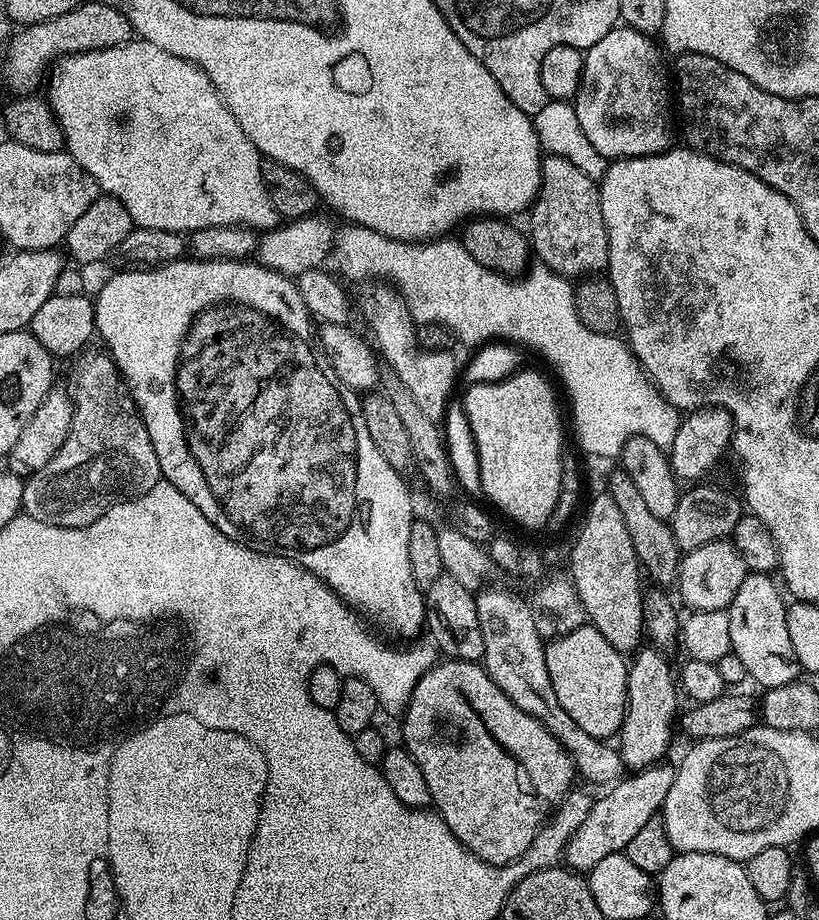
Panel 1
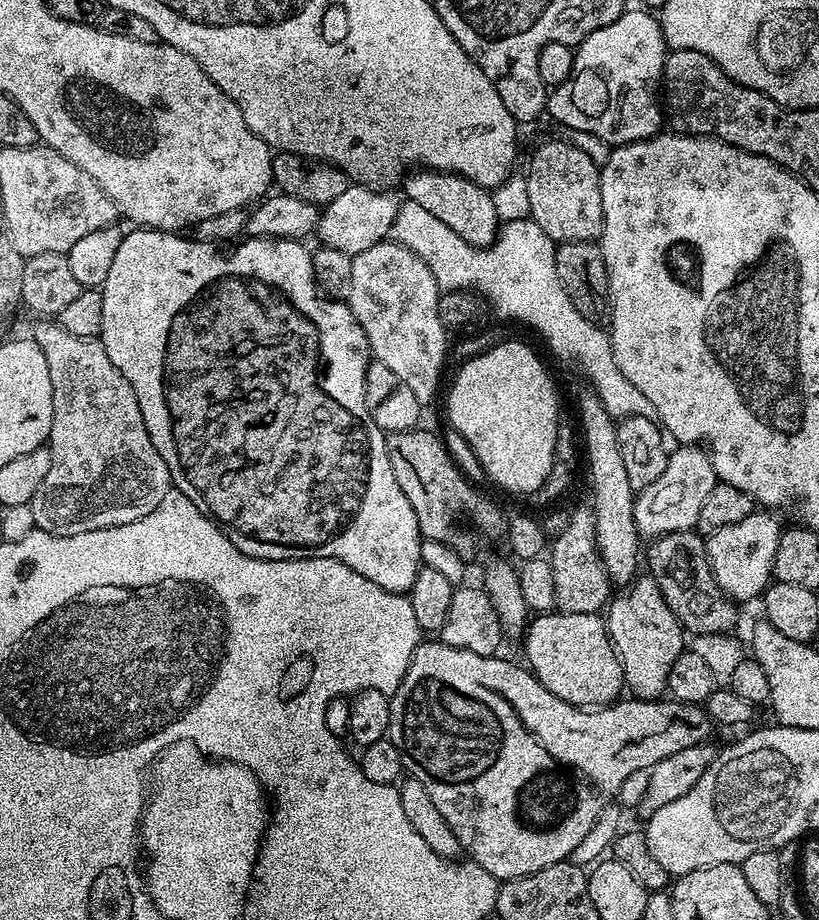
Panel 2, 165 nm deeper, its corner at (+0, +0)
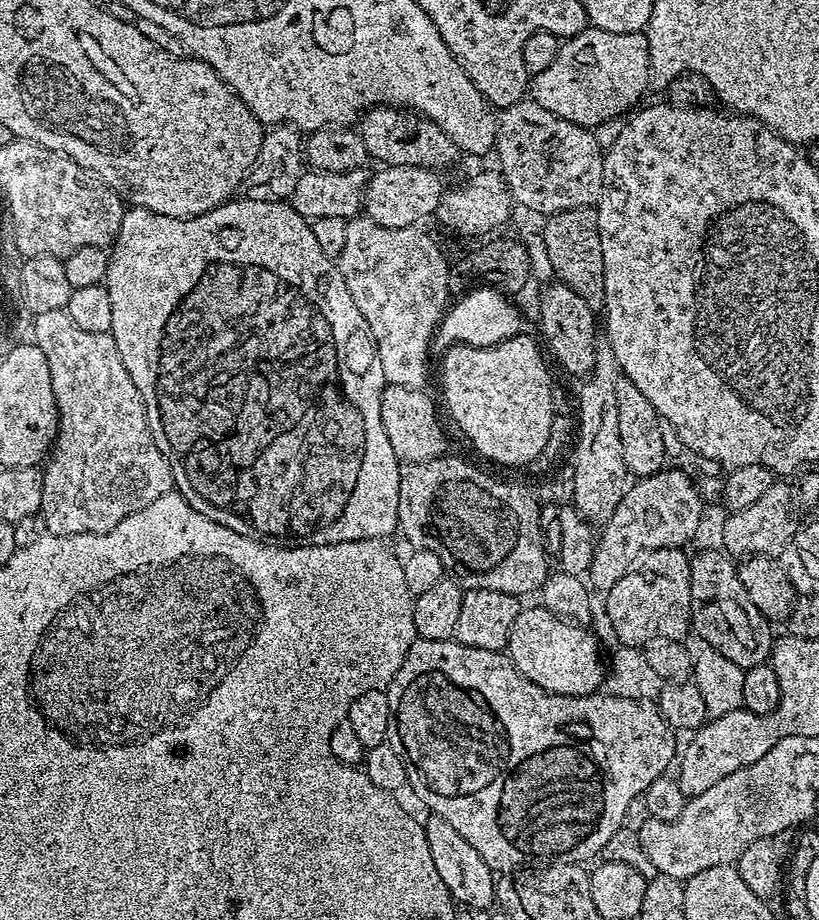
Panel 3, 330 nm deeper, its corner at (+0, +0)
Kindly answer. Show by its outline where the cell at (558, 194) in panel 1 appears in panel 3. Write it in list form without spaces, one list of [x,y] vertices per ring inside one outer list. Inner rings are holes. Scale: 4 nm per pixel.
[[[525,98],[517,102],[514,106],[503,109],[499,113],[496,121],[496,142],[494,145],[494,156],[500,159],[498,171],[504,177],[507,184],[508,192],[513,201],[517,205],[520,204],[524,208],[529,208],[532,212],[537,212],[540,218],[547,218],[556,212],[562,210],[574,210],[575,208],[591,208],[599,201],[602,190],[604,189],[604,154],[605,151],[598,146],[593,129],[583,128],[574,122],[566,122],[566,118],[558,118],[558,114],[550,114],[550,110],[546,110],[542,106],[538,106],[538,102],[534,102],[531,98]]]

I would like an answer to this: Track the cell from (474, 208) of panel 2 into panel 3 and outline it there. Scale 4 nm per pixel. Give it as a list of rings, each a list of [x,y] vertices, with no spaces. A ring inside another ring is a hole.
[[[377,106],[367,109],[358,122],[358,131],[362,142],[366,142],[366,150],[373,161],[377,160],[377,165],[393,168],[394,166],[406,166],[413,164],[415,168],[431,168],[433,170],[444,170],[447,164],[452,164],[462,156],[460,148],[438,126],[433,120],[428,120],[420,113],[411,110],[401,110],[395,106]]]

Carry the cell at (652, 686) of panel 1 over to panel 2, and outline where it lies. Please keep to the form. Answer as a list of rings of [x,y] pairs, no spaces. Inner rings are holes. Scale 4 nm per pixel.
[[[647,574],[637,575],[631,584],[623,585],[620,592],[611,597],[606,608],[606,623],[608,636],[616,653],[620,655],[620,665],[624,671],[624,683],[627,691],[638,700],[659,700],[665,695],[670,678],[670,666],[674,666],[674,658],[678,658],[686,651],[686,633],[678,622],[674,610],[666,604],[666,598],[658,590],[658,586]]]

